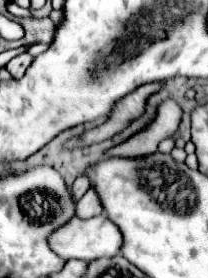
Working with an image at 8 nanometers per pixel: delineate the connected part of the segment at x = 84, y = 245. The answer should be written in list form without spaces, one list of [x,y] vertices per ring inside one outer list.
[[[105,214],[89,220],[73,218],[49,236],[49,246],[63,260],[95,260],[119,254],[121,232]]]

